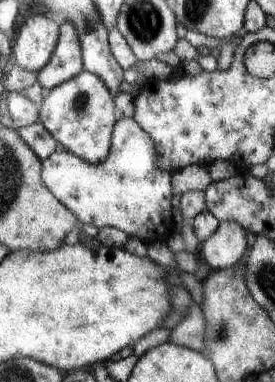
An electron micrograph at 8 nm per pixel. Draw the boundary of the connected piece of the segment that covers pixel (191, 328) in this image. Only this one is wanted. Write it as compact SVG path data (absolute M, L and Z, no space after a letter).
M192 300L188 316L181 321L181 324L172 328L173 333L169 340L176 345L190 348L198 353L203 352L205 348L204 332L206 329L204 312L200 307Z

